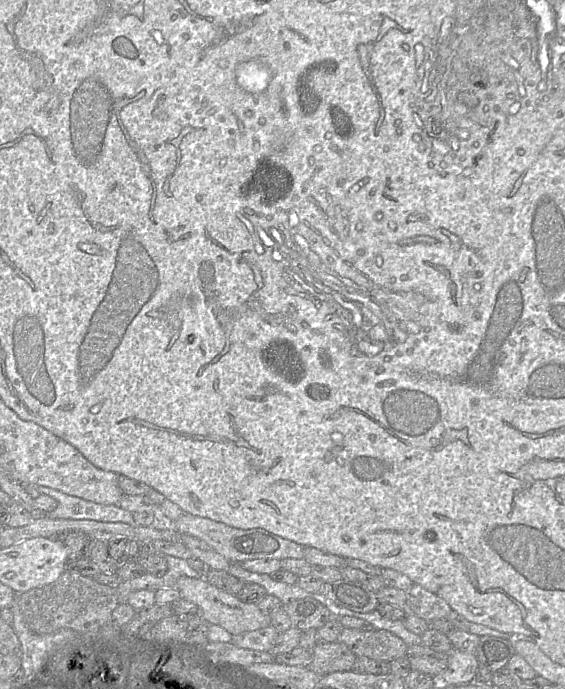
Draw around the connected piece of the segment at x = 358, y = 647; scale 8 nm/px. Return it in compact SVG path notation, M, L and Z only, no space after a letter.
M343 628L339 641L344 643L356 657L390 662L406 656L408 645L387 630L364 631Z

